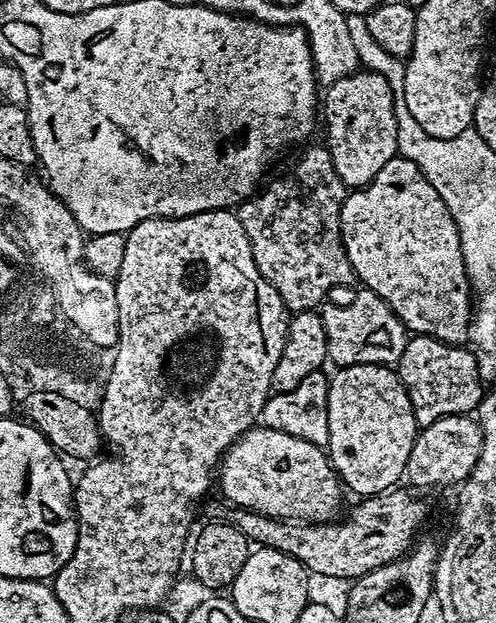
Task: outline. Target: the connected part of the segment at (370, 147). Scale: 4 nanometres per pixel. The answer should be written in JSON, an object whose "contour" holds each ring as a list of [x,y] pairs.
{"contour":[[[364,68],[351,76],[343,76],[343,80],[335,80],[324,91],[323,122],[329,125],[327,145],[331,164],[335,164],[335,172],[339,172],[339,180],[347,188],[364,188],[383,164],[398,157],[394,93],[386,78]]]}

